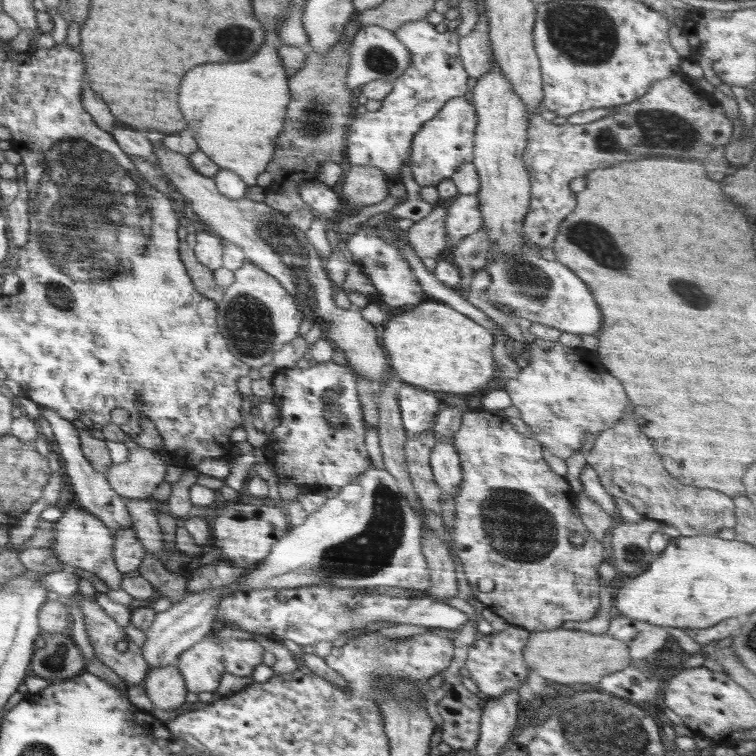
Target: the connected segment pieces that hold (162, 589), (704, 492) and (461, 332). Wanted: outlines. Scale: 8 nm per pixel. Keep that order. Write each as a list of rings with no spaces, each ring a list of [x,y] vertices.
[[[145,556],[137,570],[155,588],[158,597],[166,597],[174,603],[188,594],[187,576],[166,570],[156,556]]]
[[[633,416],[622,417],[614,428],[600,432],[592,439],[594,446],[586,452],[587,464],[596,470],[609,495],[626,500],[630,506],[637,505],[637,511],[644,518],[671,524],[681,535],[686,532],[690,536],[714,535],[722,528],[737,526],[735,498],[712,489],[682,486],[662,470],[660,454],[642,434]]]
[[[432,300],[422,302],[416,305],[414,310],[404,312],[400,316],[391,317],[380,326],[380,346],[386,352],[395,380],[435,394],[443,392],[470,396],[483,395],[492,388],[494,383],[492,373],[495,370],[492,356],[493,345],[494,336],[486,328],[475,324],[448,304],[432,302]]]

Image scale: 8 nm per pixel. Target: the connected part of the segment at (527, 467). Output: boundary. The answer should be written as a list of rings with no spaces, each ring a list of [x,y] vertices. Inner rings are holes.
[[[483,409],[470,410],[462,415],[461,425],[458,431],[454,433],[453,446],[459,455],[462,467],[462,481],[460,481],[460,491],[456,494],[454,504],[456,515],[452,518],[454,528],[454,544],[456,556],[462,562],[464,574],[468,584],[472,588],[474,597],[482,602],[486,608],[489,608],[508,622],[510,625],[522,627],[528,632],[542,632],[558,628],[562,628],[563,622],[566,620],[574,620],[576,622],[586,622],[592,620],[598,610],[600,610],[599,591],[602,586],[599,582],[599,566],[608,558],[608,548],[606,542],[598,542],[596,538],[592,538],[592,534],[588,532],[584,519],[580,516],[578,510],[577,493],[570,487],[565,476],[560,476],[552,471],[547,462],[543,458],[542,445],[536,439],[528,438],[525,435],[514,430],[512,424],[507,421],[506,417],[499,413],[486,411]],[[568,534],[580,534],[584,542],[578,548],[570,546],[568,542]],[[481,578],[492,578],[494,580],[494,590],[492,592],[480,592],[478,581]]]

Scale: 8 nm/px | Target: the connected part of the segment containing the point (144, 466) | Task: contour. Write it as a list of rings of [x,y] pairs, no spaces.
[[[134,448],[129,450],[127,462],[111,464],[105,477],[110,488],[128,500],[147,499],[166,476],[166,467],[158,454],[153,450]]]

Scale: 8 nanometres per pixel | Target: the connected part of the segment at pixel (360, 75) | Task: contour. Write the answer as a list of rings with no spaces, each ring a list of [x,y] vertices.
[[[364,26],[353,38],[346,85],[357,91],[370,81],[380,79],[393,81],[400,77],[408,66],[410,66],[410,49],[394,36],[393,31],[380,26]]]

